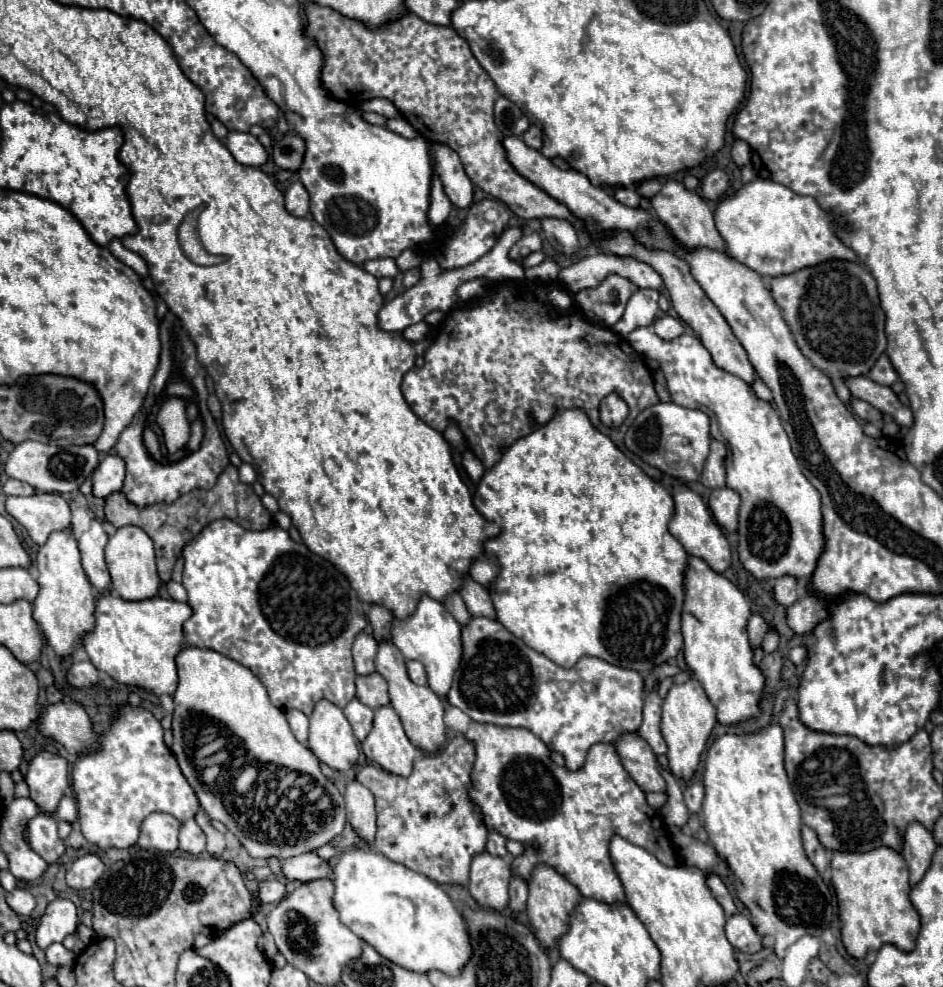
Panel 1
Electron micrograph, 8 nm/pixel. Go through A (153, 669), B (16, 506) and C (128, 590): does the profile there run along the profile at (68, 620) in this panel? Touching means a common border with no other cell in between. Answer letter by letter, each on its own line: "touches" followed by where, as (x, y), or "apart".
A: touches (94, 620)
B: touches (52, 533)
C: apart

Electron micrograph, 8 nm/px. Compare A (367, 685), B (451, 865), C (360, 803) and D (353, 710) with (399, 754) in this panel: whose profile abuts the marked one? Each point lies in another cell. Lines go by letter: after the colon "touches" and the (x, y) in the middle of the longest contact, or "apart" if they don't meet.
A: touches (381, 706)
B: touches (394, 772)
C: apart
D: touches (371, 727)

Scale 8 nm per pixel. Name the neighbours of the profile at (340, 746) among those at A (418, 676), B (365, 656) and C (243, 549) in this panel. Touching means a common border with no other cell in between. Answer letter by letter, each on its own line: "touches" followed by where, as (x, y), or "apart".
A: apart
B: apart
C: touches (327, 700)

